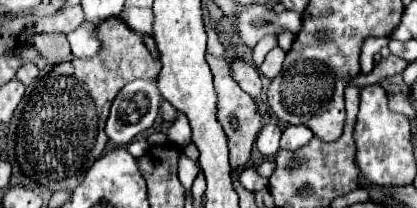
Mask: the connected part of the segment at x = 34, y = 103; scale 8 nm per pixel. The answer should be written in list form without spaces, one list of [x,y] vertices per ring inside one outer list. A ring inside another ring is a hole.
[[[111,17],[103,21],[97,29],[97,37],[103,41],[103,51],[91,59],[71,59],[65,63],[55,65],[45,77],[41,77],[31,95],[27,97],[27,105],[23,103],[17,115],[17,163],[25,171],[25,175],[37,183],[39,187],[45,187],[49,191],[73,191],[85,177],[87,169],[93,165],[95,159],[99,159],[107,145],[105,135],[105,121],[109,115],[111,101],[121,91],[123,85],[127,85],[133,79],[157,79],[161,71],[161,61],[157,53],[155,39],[149,35],[141,35],[127,27],[123,21]],[[85,91],[91,95],[93,101],[85,101]]]

